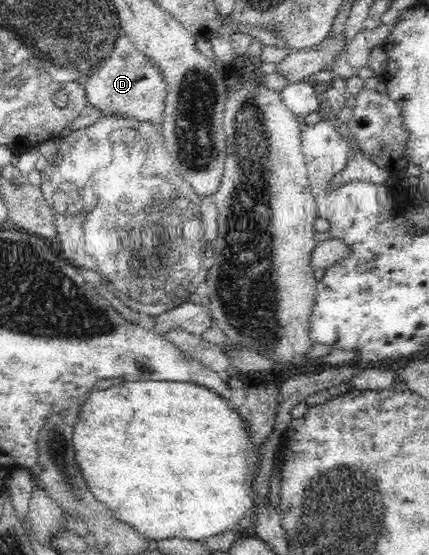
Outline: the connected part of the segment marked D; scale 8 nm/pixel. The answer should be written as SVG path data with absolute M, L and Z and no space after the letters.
M121 31L115 41L111 56L83 81L87 102L99 108L101 114L121 114L137 122L151 122L156 125L163 120L163 106L167 94L167 81L149 57L139 52L129 35Z

